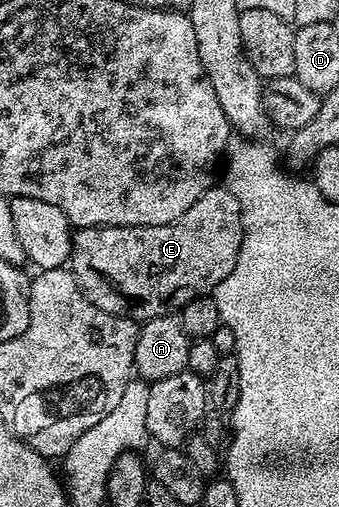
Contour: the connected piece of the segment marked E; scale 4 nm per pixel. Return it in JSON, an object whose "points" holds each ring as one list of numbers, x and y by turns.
{"points":[[212,187,173,223,164,225,98,225,79,229,71,239,69,268,83,294,101,311,132,319,166,317,194,297,208,296,231,276,245,236,243,212,225,187]]}

